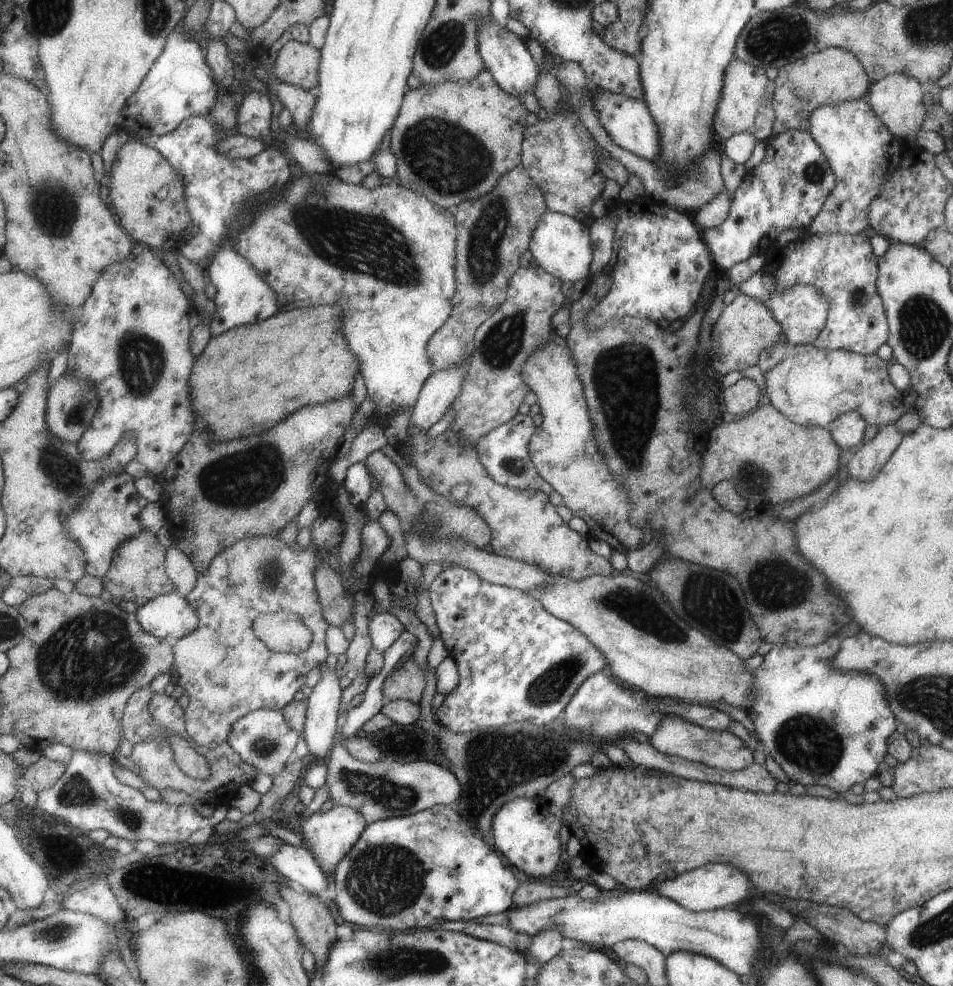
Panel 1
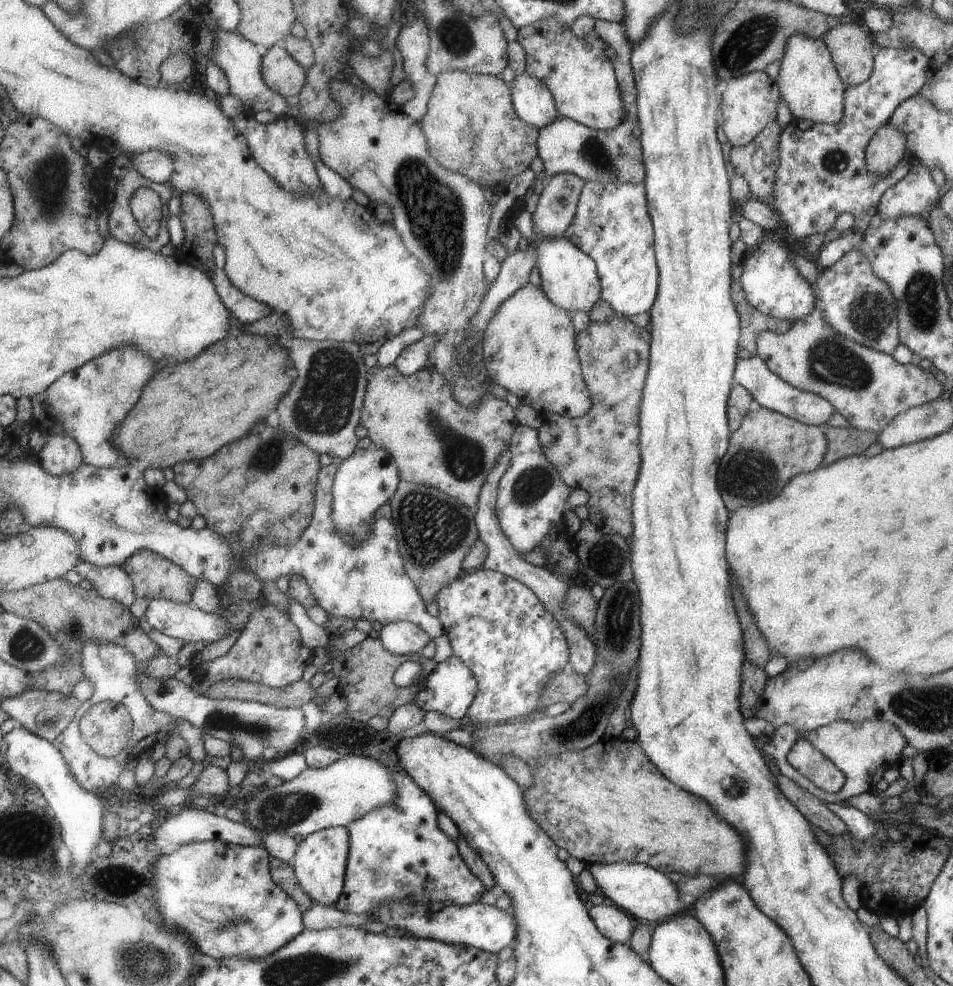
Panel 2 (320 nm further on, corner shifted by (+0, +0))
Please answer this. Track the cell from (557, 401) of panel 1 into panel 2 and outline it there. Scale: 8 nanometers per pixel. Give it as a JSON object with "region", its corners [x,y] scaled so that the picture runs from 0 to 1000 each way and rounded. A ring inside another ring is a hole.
{"region":[[[553,286],[525,308],[524,314],[512,325],[507,339],[505,365],[515,387],[545,403],[566,418],[582,418],[590,424],[611,423],[620,412],[620,400],[613,388],[609,364],[604,356],[604,339],[598,318],[581,309],[567,290]]]}

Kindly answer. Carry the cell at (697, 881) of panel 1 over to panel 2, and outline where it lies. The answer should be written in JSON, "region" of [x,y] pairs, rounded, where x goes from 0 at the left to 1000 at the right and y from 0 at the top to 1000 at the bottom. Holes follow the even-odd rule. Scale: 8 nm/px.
{"region":[[[647,873],[646,875],[618,875],[615,883],[621,888],[626,900],[632,903],[632,908],[637,909],[648,922],[661,928],[664,933],[686,938],[696,935],[719,921],[719,917],[712,911],[710,897],[704,896],[700,888],[676,876]]]}

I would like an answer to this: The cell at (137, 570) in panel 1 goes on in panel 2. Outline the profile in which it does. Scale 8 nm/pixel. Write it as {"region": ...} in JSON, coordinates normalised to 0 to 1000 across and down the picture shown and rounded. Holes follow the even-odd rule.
{"region":[[[156,557],[136,564],[129,576],[141,588],[144,606],[175,608],[196,614],[208,589],[189,573]]]}

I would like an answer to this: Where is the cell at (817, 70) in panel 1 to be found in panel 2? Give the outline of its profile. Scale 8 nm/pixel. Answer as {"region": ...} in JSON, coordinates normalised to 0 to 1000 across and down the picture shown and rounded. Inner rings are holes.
{"region":[[[898,23],[877,24],[861,38],[887,87],[912,79],[921,47],[916,47],[912,34],[903,26]]]}

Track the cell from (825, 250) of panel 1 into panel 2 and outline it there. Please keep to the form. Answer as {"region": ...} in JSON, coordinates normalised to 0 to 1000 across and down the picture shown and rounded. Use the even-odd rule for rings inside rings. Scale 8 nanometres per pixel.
{"region":[[[891,253],[871,271],[859,275],[857,284],[853,289],[853,296],[856,296],[856,304],[863,310],[865,324],[869,326],[870,331],[879,340],[925,358],[935,359],[944,348],[940,303],[936,299],[936,294],[932,291],[932,288],[915,275],[912,265],[901,253]]]}

